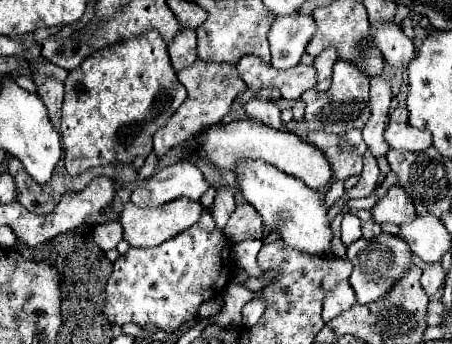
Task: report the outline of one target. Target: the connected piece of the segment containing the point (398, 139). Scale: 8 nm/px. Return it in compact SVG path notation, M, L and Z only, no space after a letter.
M397 106L389 116L389 126L385 130L385 140L391 148L421 152L431 146L431 136L425 130L413 128L407 120L407 108Z

